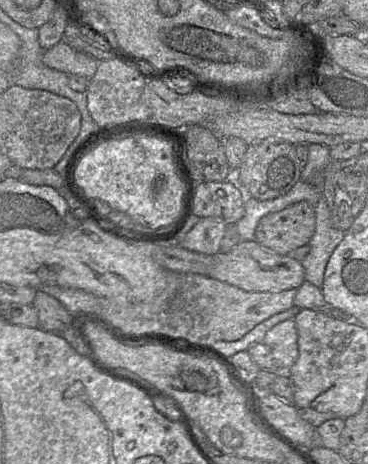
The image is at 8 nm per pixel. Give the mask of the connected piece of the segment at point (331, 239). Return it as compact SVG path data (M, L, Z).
M324 196L314 206L316 227L308 243L310 251L302 261L305 280L319 289L323 286L324 272L335 248L344 238L344 232L333 227L330 211Z

